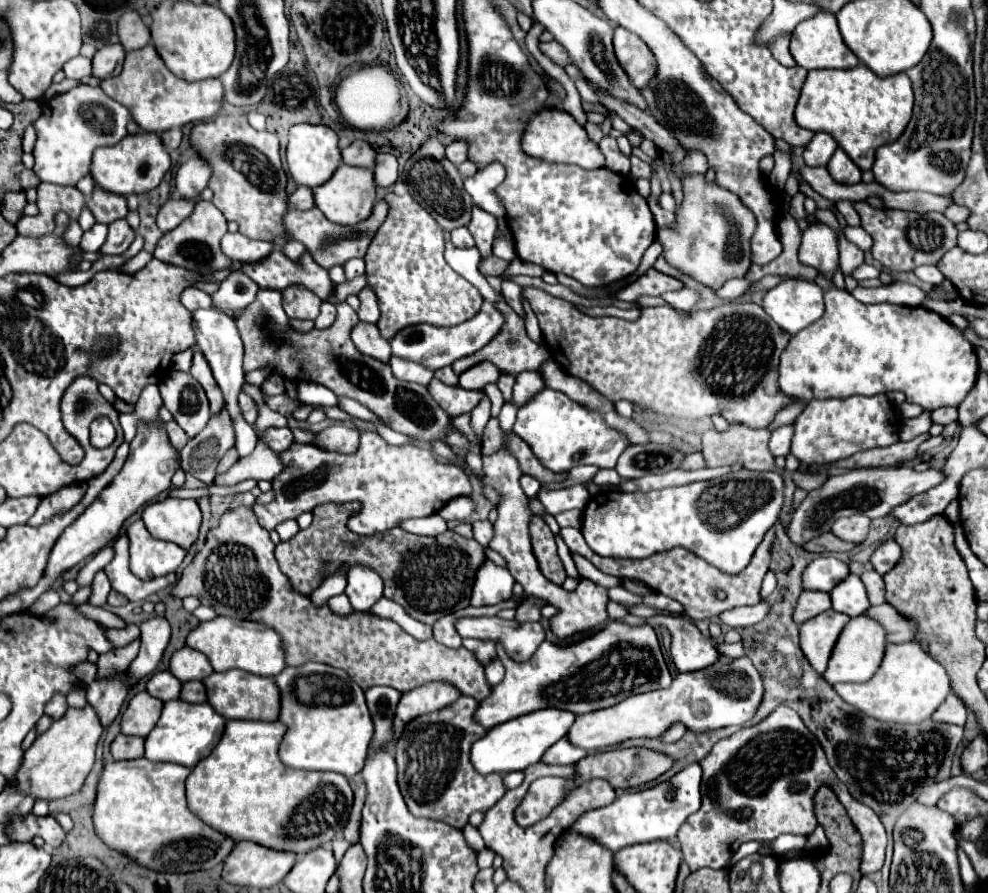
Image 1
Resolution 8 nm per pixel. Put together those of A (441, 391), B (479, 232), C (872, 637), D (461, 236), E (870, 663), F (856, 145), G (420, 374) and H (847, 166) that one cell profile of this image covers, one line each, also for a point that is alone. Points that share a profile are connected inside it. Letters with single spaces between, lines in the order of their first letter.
A
B
C E
D
F
G
H

